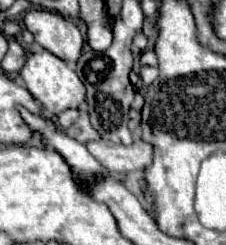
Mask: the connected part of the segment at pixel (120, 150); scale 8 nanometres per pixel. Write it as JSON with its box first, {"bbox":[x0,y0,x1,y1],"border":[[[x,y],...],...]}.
{"bbox":[86,139,152,175],"border":[[[96,139],[96,141],[88,141],[86,149],[112,175],[142,171],[152,163],[152,147],[142,139],[136,139],[128,147],[122,143],[106,141],[106,139]]]}

